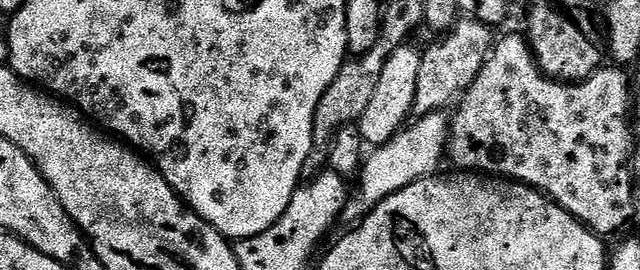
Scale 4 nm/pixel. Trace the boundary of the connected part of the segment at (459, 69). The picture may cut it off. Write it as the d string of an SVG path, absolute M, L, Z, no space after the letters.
M464 17L453 23L447 32L437 39L440 40L433 47L423 48L418 65L415 110L420 113L441 111L452 98L455 100L468 90L468 86L478 77L484 59L494 42L494 31L485 23Z

